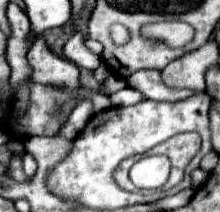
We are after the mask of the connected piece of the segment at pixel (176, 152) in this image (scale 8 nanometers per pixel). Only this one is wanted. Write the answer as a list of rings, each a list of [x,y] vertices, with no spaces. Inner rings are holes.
[[[186,132],[186,134],[178,134],[166,142],[162,142],[162,146],[156,146],[154,150],[150,150],[148,154],[164,154],[170,158],[172,162],[172,172],[170,172],[170,180],[166,182],[166,186],[162,188],[164,192],[174,188],[176,184],[182,182],[184,178],[184,170],[190,164],[190,160],[198,154],[200,150],[200,136],[194,132]]]

